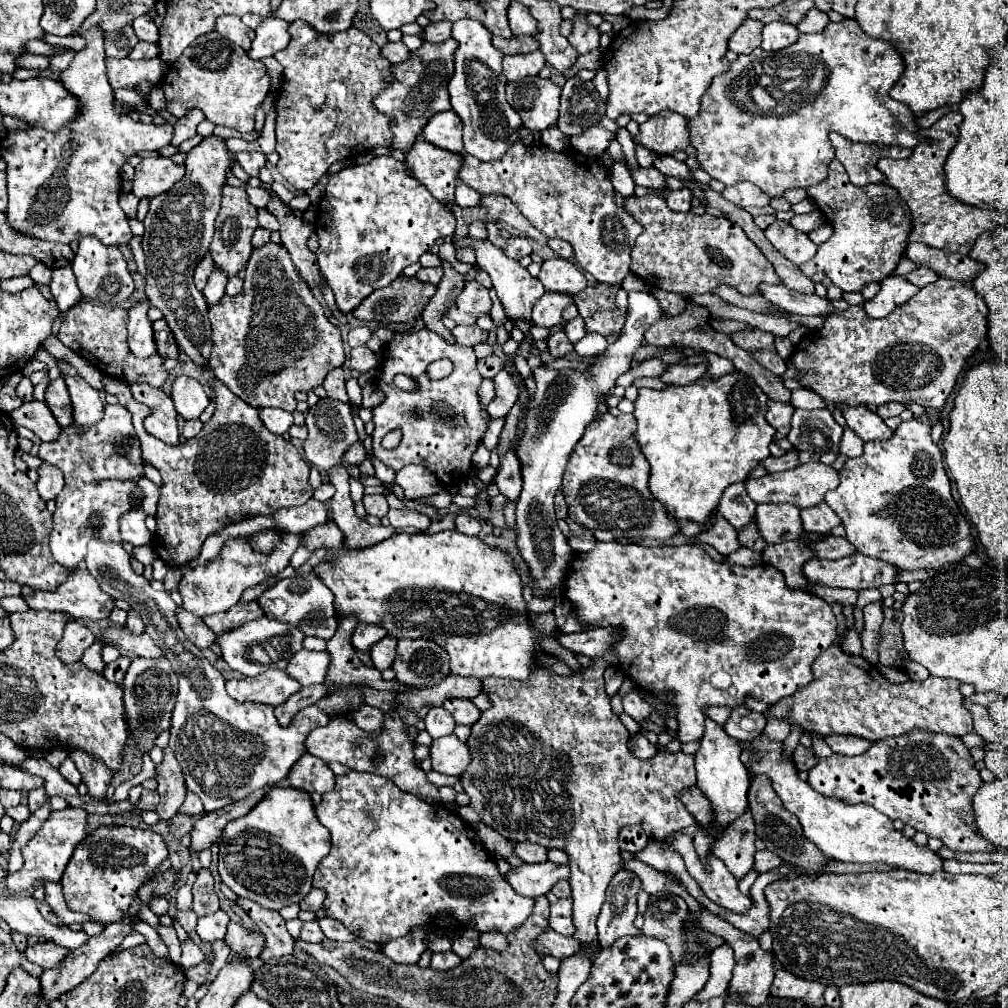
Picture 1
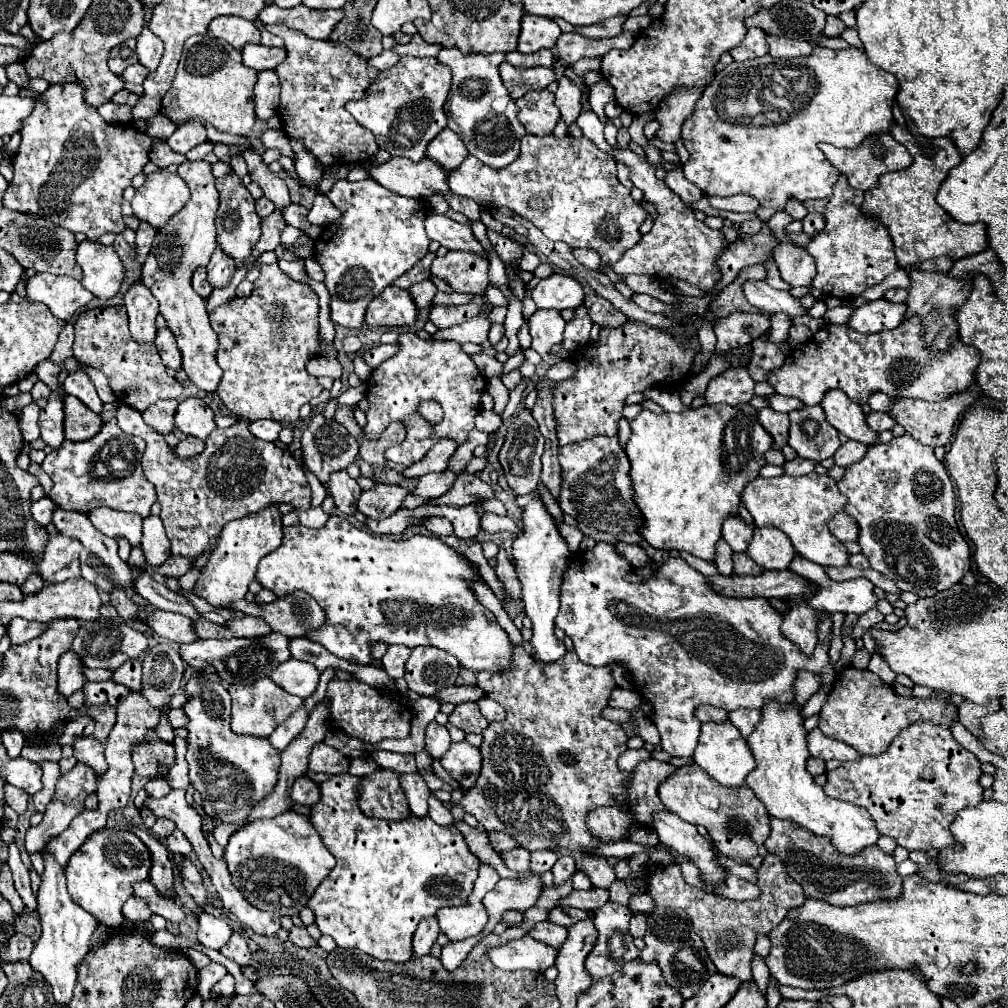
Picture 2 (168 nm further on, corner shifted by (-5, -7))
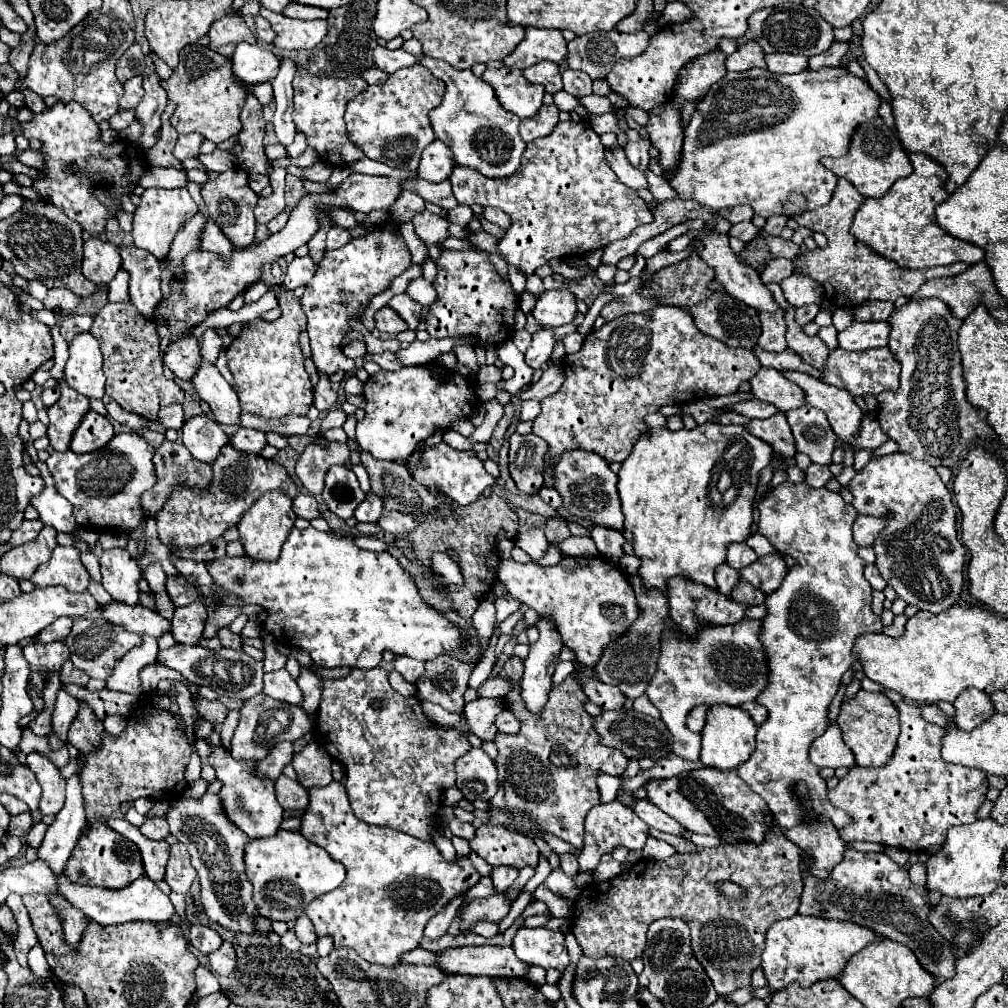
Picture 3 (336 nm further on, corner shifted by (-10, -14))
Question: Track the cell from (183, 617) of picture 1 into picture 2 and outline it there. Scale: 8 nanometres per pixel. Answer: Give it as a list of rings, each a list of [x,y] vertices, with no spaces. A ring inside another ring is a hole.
[[[156,610],[146,616],[146,624],[162,638],[168,638],[178,644],[190,644],[190,642],[198,640],[196,630],[194,630],[194,622],[184,614]]]

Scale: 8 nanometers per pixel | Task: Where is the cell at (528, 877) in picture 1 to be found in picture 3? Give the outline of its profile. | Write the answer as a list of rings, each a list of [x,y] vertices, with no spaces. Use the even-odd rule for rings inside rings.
[[[491,895],[485,899],[473,899],[462,911],[460,930],[466,933],[477,921],[499,923],[509,913],[509,901],[505,895]]]

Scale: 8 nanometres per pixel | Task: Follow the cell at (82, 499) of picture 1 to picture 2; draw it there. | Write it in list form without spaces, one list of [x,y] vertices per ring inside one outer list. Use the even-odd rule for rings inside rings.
[[[58,536],[50,538],[40,564],[40,576],[46,582],[66,582],[80,578],[80,540]]]

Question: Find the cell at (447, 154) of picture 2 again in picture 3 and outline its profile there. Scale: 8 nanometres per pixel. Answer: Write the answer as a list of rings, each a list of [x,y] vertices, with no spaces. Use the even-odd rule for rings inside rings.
[[[433,141],[429,147],[425,147],[419,167],[417,167],[417,177],[439,183],[445,181],[453,171],[453,159],[449,159],[449,147],[445,147],[441,141]]]

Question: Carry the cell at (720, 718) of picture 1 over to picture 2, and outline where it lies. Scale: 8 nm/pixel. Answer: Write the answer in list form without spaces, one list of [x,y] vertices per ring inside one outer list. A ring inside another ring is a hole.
[[[700,706],[696,710],[696,718],[702,722],[722,722],[728,718],[728,714],[716,706]]]

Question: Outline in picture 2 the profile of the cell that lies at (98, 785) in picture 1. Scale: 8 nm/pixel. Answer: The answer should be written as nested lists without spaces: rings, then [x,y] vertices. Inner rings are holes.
[[[78,736],[74,742],[74,756],[78,762],[88,764],[96,776],[102,776],[108,770],[106,758],[104,758],[104,746],[96,744],[96,740],[92,736],[82,738]]]

